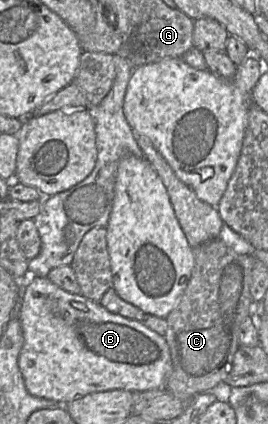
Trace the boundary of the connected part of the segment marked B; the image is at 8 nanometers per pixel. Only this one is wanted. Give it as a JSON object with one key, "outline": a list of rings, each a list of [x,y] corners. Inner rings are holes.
{"outline":[[[33,277],[22,289],[18,316],[24,336],[18,366],[28,393],[34,397],[67,405],[88,394],[110,390],[145,392],[165,387],[172,361],[164,338],[142,322],[112,313],[82,294],[71,294],[47,277]]]}

